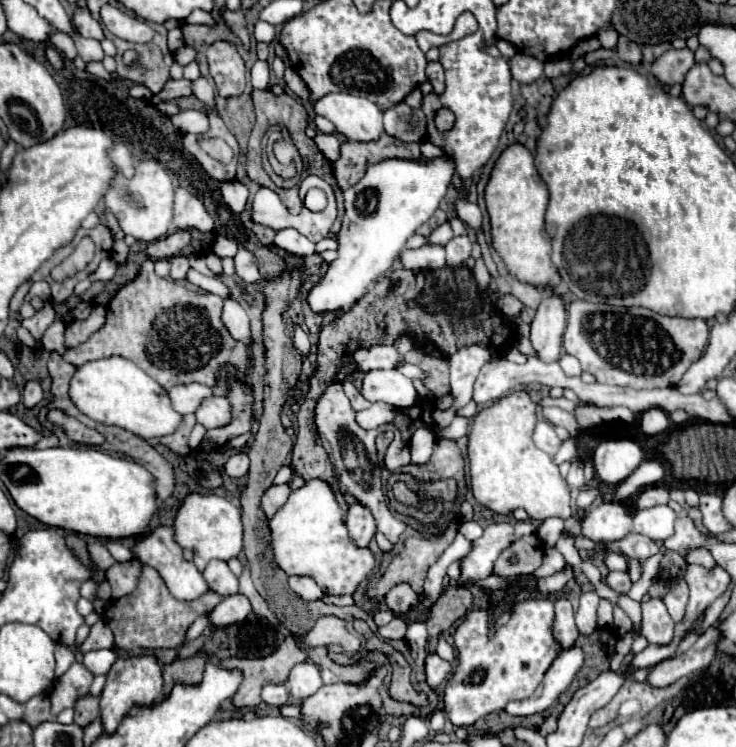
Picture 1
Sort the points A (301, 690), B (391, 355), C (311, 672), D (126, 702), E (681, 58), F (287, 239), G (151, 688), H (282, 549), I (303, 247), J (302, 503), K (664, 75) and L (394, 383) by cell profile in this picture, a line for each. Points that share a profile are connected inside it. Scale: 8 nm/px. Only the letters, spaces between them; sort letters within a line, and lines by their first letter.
A C
B
D G
E K
F I
H J
L

